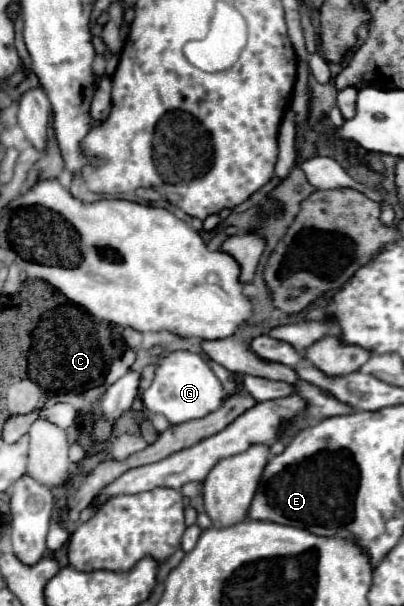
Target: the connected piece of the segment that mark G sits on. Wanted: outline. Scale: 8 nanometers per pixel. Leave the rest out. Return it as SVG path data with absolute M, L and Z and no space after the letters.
M151 345L149 353L157 357L155 379L147 391L141 393L141 401L145 409L153 415L163 415L169 425L179 425L189 419L199 419L219 409L225 401L225 389L209 365L191 351L167 351L161 345Z

